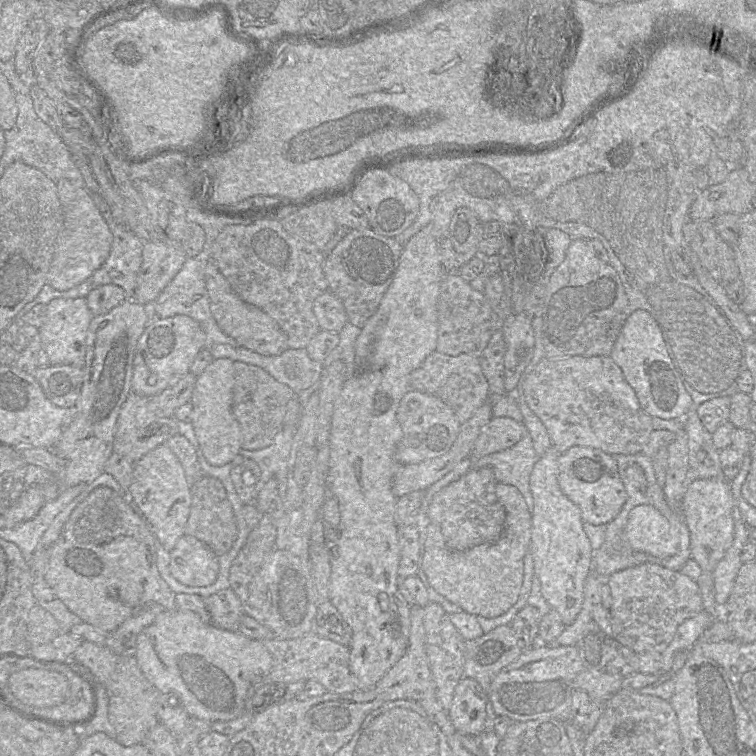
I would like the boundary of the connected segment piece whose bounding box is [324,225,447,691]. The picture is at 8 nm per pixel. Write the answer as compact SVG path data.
M427 225L414 236L412 236L407 244L403 246L397 269L391 284L384 293L376 312L367 319L355 341L353 364L351 365L350 370L347 370L347 368L345 370L345 381L343 383L341 392L339 393L333 405L329 436L330 457L326 475L326 490L327 497L333 496L338 502L340 522L338 528L336 529L337 532L327 523L324 523L325 543L329 551L331 564L329 601L337 608L343 620L352 629L352 640L349 645L349 669L358 688L357 691L367 691L372 689L404 655L409 643L411 605L401 594L397 584L400 560L400 547L397 536L397 529L399 525L395 520L397 497L392 493L392 484L394 477L401 466L401 463L396 460L395 455L397 447L402 439L403 432L397 420L396 412L402 397L408 390L411 389L409 384L411 372L418 368L428 355L436 351L438 337L437 302L440 293L440 286L446 274L447 273L445 272L441 263L439 240L433 235L433 225Z

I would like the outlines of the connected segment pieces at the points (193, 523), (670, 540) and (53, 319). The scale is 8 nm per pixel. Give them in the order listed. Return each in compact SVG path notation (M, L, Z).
M203 475L191 487L191 509L185 535L204 542L217 556L226 554L238 537L238 528L232 505L223 483L214 477Z
M634 507L624 530L624 541L632 549L658 558L674 556L679 549L679 532L655 507Z
M86 298L51 300L40 326L39 335L42 349L47 353L51 365L83 367L85 364L87 331L93 317Z

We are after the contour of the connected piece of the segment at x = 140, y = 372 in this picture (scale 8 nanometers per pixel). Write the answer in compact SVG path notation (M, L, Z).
M186 315L152 319L141 334L133 359L132 392L152 397L174 386L190 367L196 355L207 346L207 339L200 324Z

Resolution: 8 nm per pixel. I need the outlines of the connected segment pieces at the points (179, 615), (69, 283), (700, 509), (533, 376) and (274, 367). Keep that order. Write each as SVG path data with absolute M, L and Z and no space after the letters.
M175 608L173 610L163 610L160 614L157 615L157 617L150 625L145 627L140 632L136 641L134 657L141 672L149 680L149 682L158 690L159 693L175 695L189 716L206 720L211 723L217 721L231 721L241 716L244 711L246 711L246 697L248 695L249 689L254 685L258 685L260 681L263 681L263 679L267 677L270 673L273 665L272 655L265 648L262 641L247 638L238 631L228 631L220 629L211 623L206 623L202 620L200 615L194 612L190 610L181 610L178 608Z
M61 180L56 186L64 221L55 242L47 284L57 291L66 291L82 284L105 262L113 234L98 209L98 198L84 186L83 181Z
M714 478L693 481L685 490L682 500L682 513L689 530L691 558L701 567L701 575L697 583L702 598L702 607L704 611L712 614L714 619L716 601L713 572L733 541L732 508L734 503L730 481Z
M570 356L543 358L523 382L523 395L529 408L540 418L552 446L563 453L573 446L599 449L609 455L641 452L652 433L652 421L642 409L621 368L610 356Z
M212 344L208 348L214 359L229 358L233 362L241 361L262 368L276 381L288 386L295 396L320 381L323 372L322 362L312 360L305 348L288 348L275 356L228 344Z

